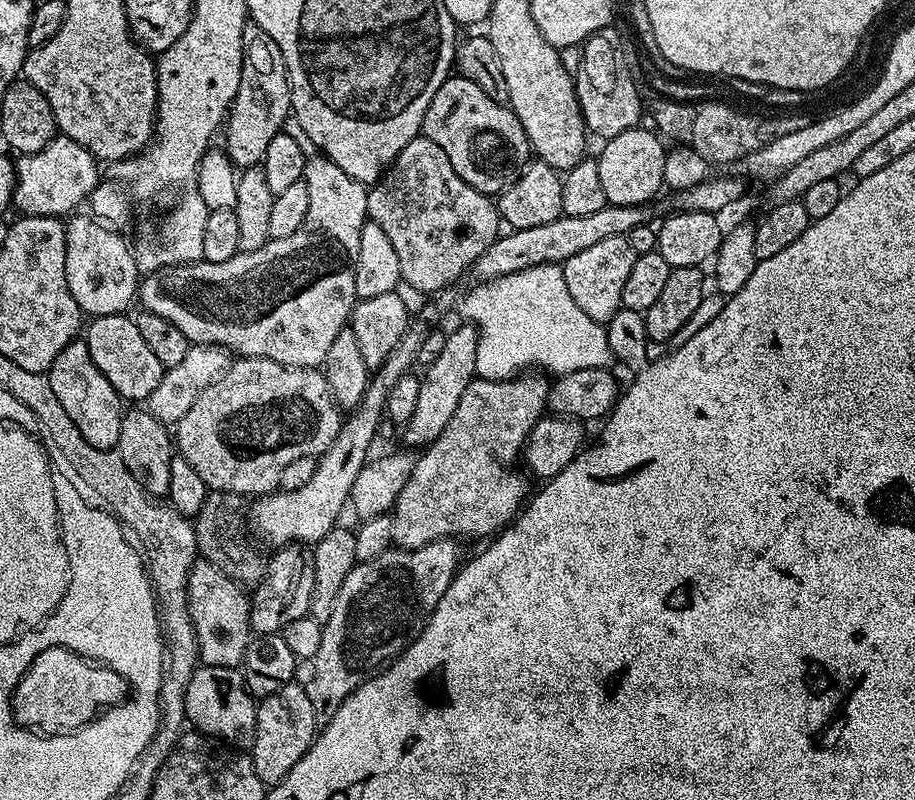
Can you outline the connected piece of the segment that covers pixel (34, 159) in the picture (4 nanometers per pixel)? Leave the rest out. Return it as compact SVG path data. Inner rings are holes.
M58 134L55 138L49 142L42 150L38 150L32 156L20 156L19 159L15 161L16 165L16 195L14 197L15 207L20 207L19 210L25 216L59 216L63 217L65 215L64 212L68 212L67 214L72 214L77 211L76 208L79 204L83 205L85 201L87 201L88 197L92 195L92 191L96 189L97 184L101 183L102 176L100 176L100 168L101 165L98 163L96 157L90 154L90 150L88 148L83 148L82 146L78 146L78 142L74 142L70 137L65 136L63 134Z

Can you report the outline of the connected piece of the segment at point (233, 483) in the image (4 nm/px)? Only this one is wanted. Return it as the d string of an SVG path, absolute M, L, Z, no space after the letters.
M270 358L233 359L225 370L174 425L174 448L214 492L232 492L241 498L259 498L280 488L282 470L298 458L323 456L340 433L342 409L320 368L291 368Z

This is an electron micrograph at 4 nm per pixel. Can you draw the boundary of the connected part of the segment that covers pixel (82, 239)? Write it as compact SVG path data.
M73 215L66 224L66 282L70 286L70 294L74 294L74 302L78 302L85 317L127 313L128 303L131 300L133 303L138 296L137 253L134 254L128 249L128 244L120 237L123 235L119 231L113 230L91 215L80 215Z

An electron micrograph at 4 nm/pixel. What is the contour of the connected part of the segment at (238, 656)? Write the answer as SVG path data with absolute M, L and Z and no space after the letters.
M200 558L188 575L188 613L196 631L200 660L212 668L239 669L246 654L246 644L253 639L252 605L249 593L236 584L218 566Z

